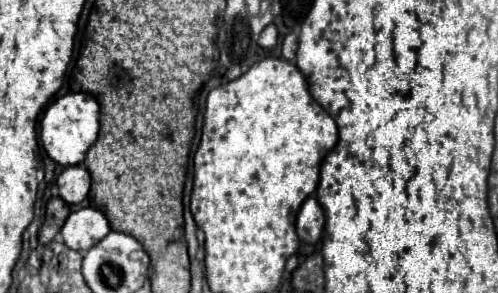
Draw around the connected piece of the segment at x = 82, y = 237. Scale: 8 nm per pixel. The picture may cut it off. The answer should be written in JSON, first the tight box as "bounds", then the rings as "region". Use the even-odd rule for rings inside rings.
{"bounds":[60,206,110,252],"region":[[[86,206],[68,216],[60,234],[68,248],[86,252],[96,242],[100,242],[108,232],[110,232],[110,224],[106,216],[100,210]]]}

